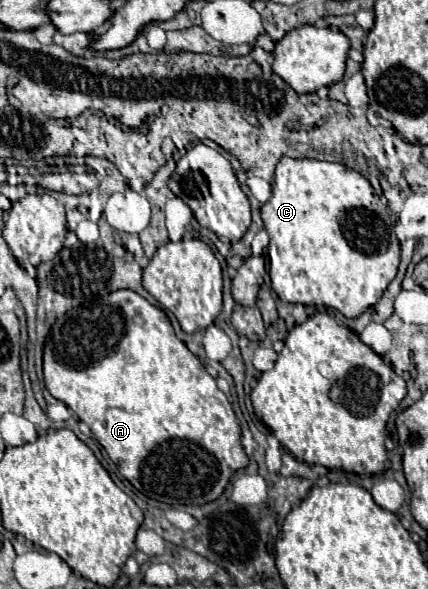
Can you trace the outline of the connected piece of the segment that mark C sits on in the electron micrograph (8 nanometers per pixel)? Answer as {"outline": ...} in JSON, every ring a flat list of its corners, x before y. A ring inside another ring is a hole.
{"outline":[[280,157,276,163,272,197,262,205,264,229,270,235,268,259,272,289,286,303,326,305,338,309,344,317,356,319,380,301,388,281,396,277,400,263,400,245,394,233,394,221,388,207,380,201,370,181,342,163,318,159]]}

